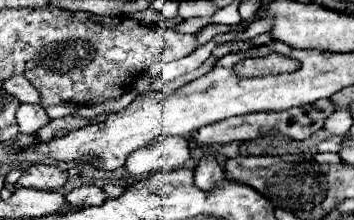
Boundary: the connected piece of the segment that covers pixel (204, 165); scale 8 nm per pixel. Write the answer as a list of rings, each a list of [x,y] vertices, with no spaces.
[[[213,154],[203,156],[195,168],[195,184],[201,190],[213,188],[215,184],[219,184],[219,180],[223,180],[223,176],[225,176],[225,172]]]

